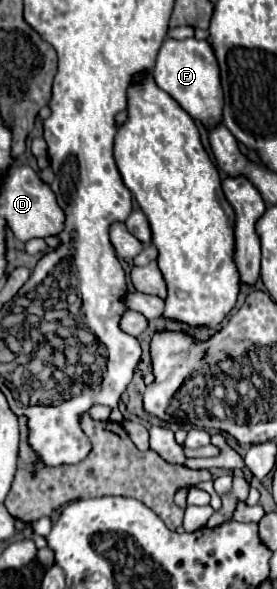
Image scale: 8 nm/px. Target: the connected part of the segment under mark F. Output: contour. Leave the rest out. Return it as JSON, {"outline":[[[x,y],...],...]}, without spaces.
{"outline":[[[167,37],[155,63],[153,79],[157,87],[169,93],[191,117],[199,119],[205,127],[213,127],[221,121],[223,95],[219,83],[219,67],[213,49],[207,41],[197,41],[197,39],[177,41]]]}

